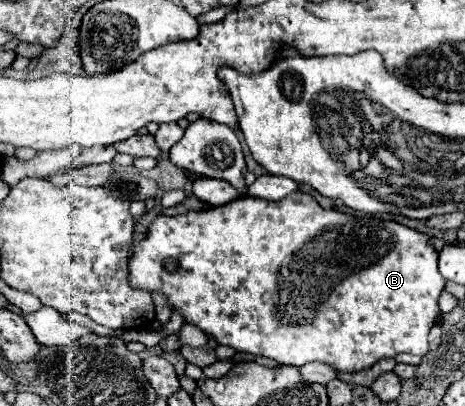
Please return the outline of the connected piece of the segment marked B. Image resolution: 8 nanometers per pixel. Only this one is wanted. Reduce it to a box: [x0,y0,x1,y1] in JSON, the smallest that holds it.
[129,191,445,373]

